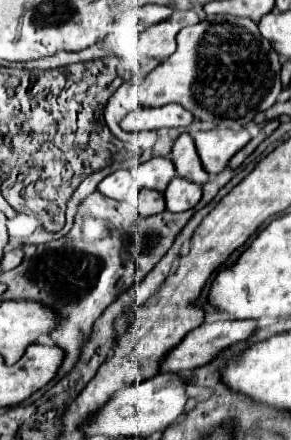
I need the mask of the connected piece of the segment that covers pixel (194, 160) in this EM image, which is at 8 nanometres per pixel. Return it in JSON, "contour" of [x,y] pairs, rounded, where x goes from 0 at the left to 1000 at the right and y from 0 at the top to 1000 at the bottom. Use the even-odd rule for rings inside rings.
{"contour":[[[622,305],[588,341],[588,364],[601,373],[608,400],[677,414],[677,418],[704,418],[711,414],[711,391],[691,377],[691,364],[677,355],[663,314],[649,305]]]}

